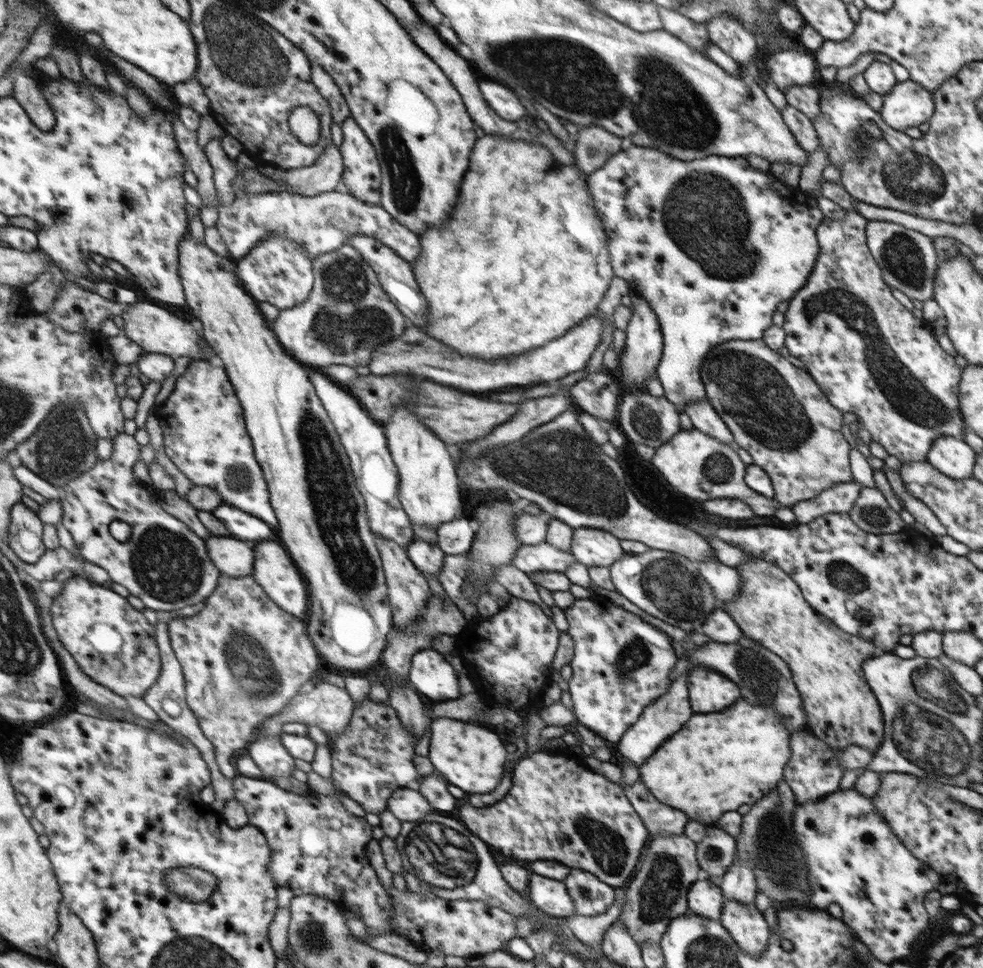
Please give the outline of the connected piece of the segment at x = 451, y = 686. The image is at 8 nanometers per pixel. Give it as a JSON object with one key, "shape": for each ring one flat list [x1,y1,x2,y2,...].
{"shape":[[433,648,421,650,412,656,409,683,432,701,458,698,458,678,454,668]]}

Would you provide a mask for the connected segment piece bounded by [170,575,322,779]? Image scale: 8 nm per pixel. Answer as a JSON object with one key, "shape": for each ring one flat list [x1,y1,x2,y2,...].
{"shape":[[223,575,218,590,202,606,199,614,178,617,170,622,174,650,183,664,188,682,188,702,206,736,216,745,218,762,224,775,230,779,238,776,232,756,258,738,260,726,266,720,286,710,322,664,322,655,310,638,306,624,302,618,282,608,254,575,246,578]]}

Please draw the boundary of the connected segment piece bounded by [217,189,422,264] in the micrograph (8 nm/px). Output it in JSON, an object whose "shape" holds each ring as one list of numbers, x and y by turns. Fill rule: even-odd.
{"shape":[[343,189,306,196,288,191,270,191,260,194,243,194,238,200,219,205,220,220,217,227,237,261,246,258,254,247,272,231,284,233,294,241,302,243,310,257,316,260,326,253,337,251,346,245,346,238,354,234,364,234,394,250,400,258,413,264,421,256,420,236,406,228,381,205,369,205,346,193]]}

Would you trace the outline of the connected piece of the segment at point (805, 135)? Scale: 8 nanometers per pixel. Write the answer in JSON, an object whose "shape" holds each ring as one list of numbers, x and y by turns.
{"shape":[[792,105,782,108,784,122,788,125,792,135,796,137,798,145,808,153,816,151,819,147,818,134,814,130,814,124,800,109]]}

